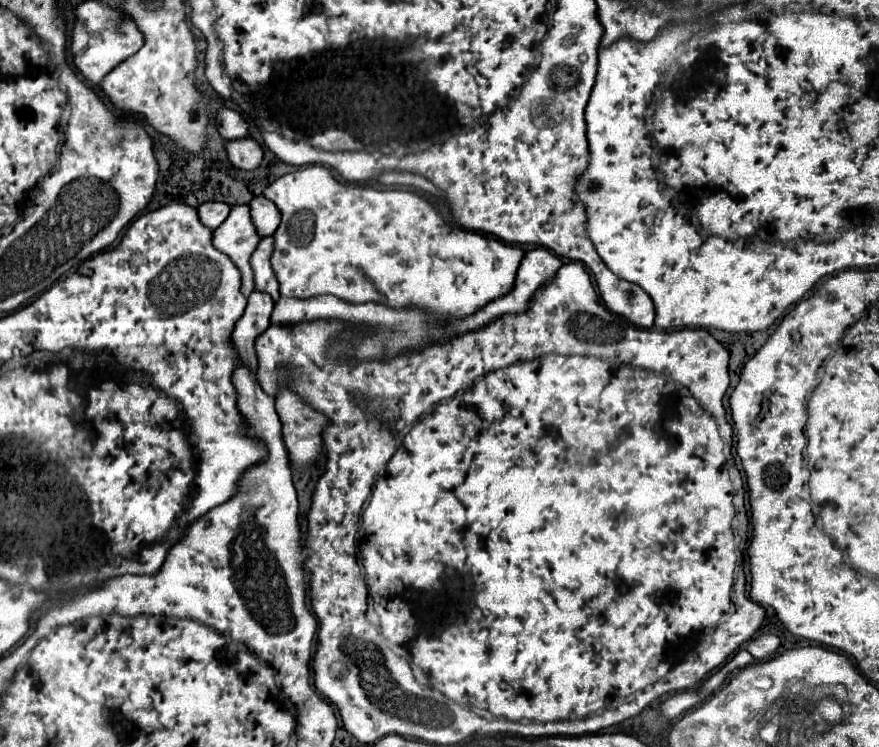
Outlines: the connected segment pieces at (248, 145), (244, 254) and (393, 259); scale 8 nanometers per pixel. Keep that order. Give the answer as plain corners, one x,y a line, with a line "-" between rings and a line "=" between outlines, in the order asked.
254,138
226,142
226,152
228,152
228,160
238,170
256,170
264,158
262,146
=
232,206
228,220
214,230
214,246
228,254
242,272
242,294
250,296
254,290
254,272
250,258
260,244
260,234
250,218
250,206
=
308,166
280,176
264,192
282,212
282,222
274,232
276,252
272,268
280,282
282,296
312,298
332,294
350,302
382,302
394,308
420,306
434,316
452,314
456,318
472,314
480,304
504,296
512,288
524,252
518,246
494,236
462,230
448,224
440,212
417,193
406,190
377,190
340,184
324,166

